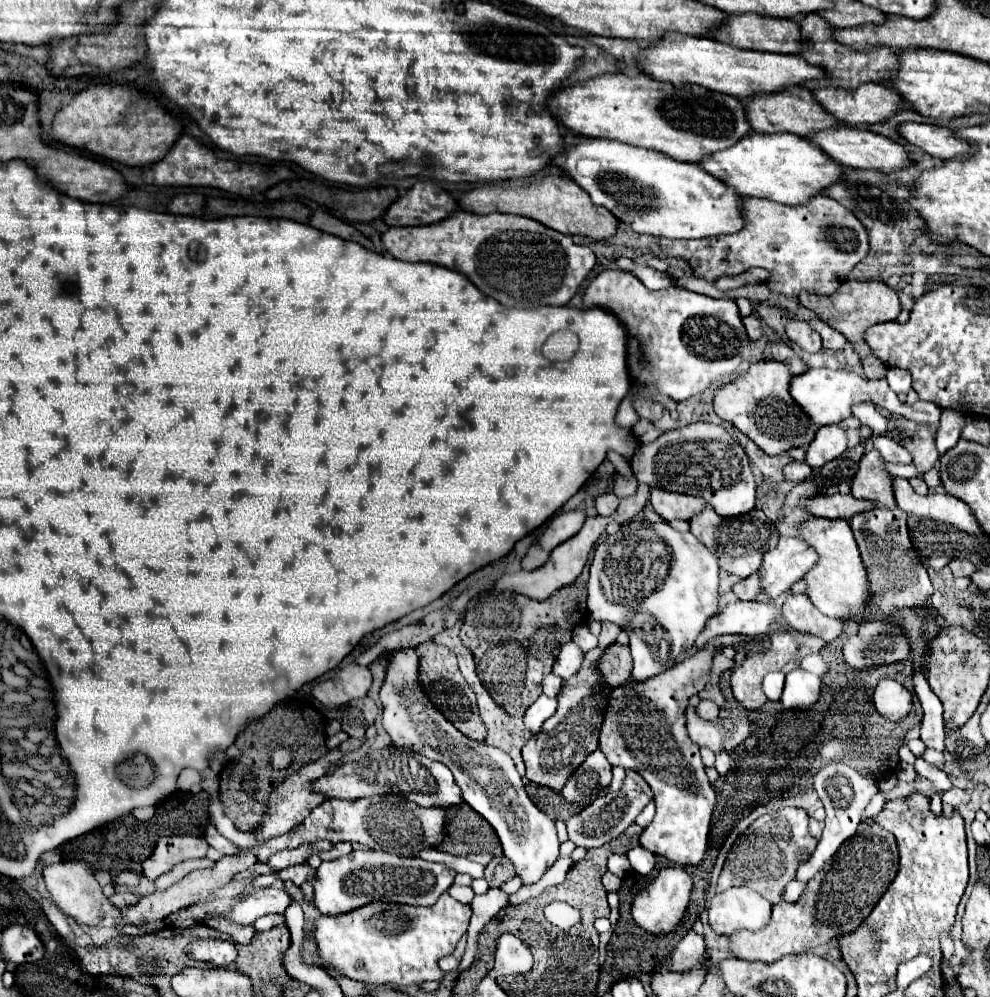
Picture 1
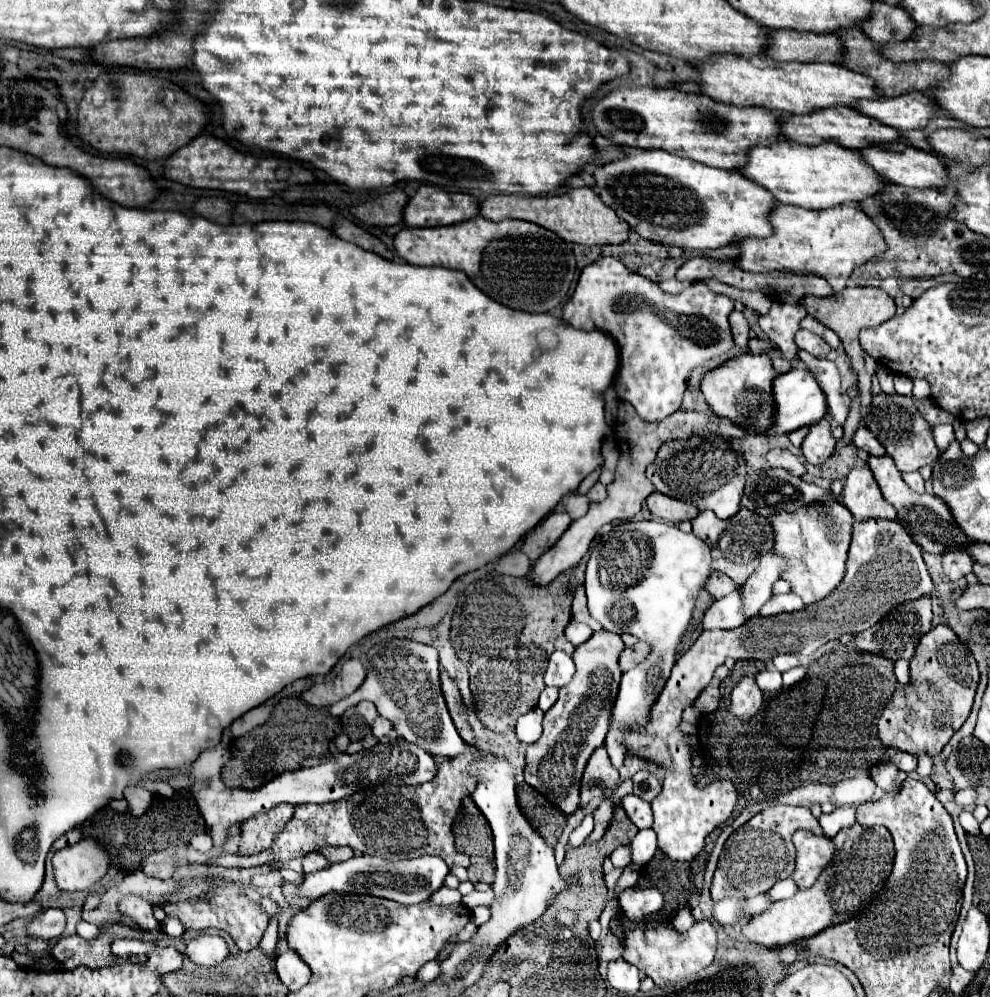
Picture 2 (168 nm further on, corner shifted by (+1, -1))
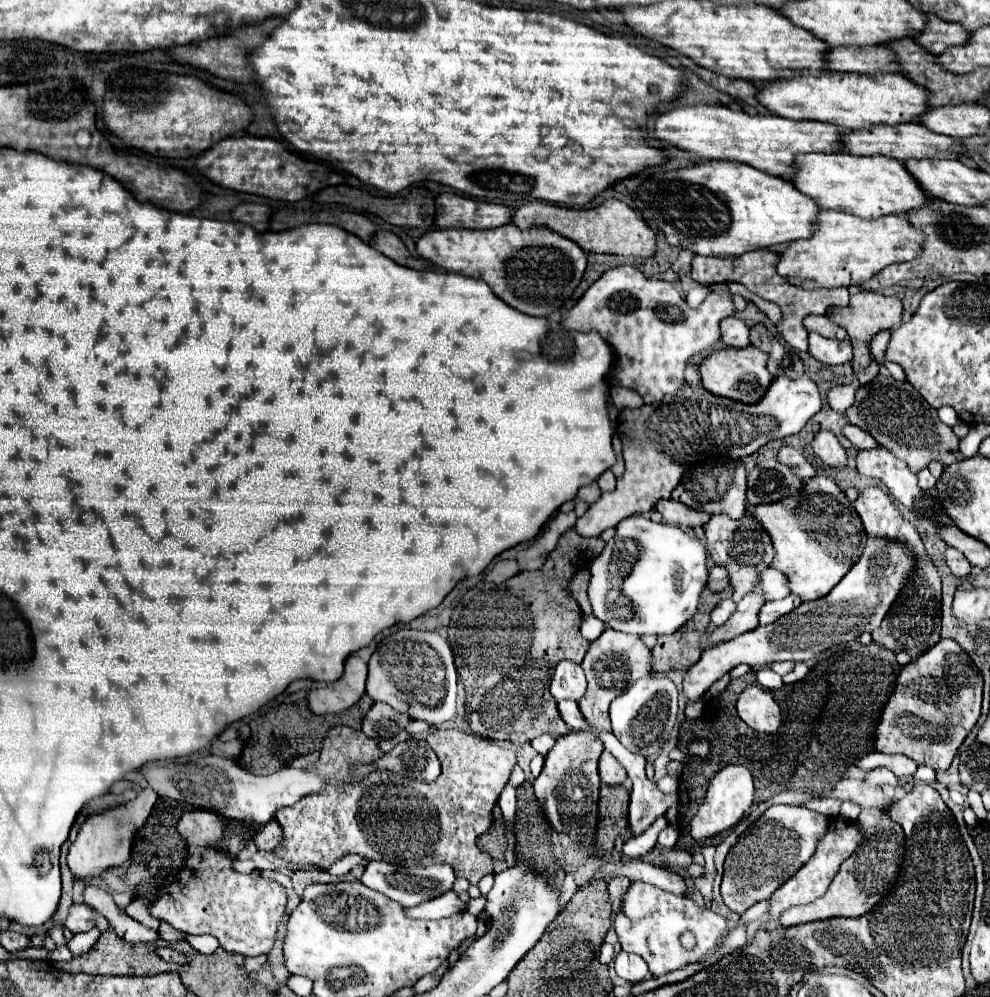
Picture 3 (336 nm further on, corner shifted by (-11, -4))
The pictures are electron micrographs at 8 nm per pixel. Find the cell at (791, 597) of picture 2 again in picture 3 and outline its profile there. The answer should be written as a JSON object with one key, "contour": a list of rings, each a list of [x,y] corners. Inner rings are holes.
{"contour":[[[789,594],[789,596],[783,598],[783,600],[765,602],[763,608],[759,610],[759,626],[767,626],[767,624],[775,622],[777,618],[781,618],[781,616],[785,616],[787,612],[795,610],[799,604],[801,604],[801,598],[799,598],[799,596],[793,596],[793,594]]]}

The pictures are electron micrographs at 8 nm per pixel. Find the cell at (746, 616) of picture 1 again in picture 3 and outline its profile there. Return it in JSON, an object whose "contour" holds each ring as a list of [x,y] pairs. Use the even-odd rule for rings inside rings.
{"contour":[[[721,600],[721,602],[711,610],[711,622],[713,622],[715,626],[725,624],[727,618],[735,612],[735,608],[737,608],[737,604],[735,604],[733,600]]]}

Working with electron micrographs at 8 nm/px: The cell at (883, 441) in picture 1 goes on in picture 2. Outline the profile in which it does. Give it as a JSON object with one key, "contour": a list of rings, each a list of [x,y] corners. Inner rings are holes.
{"contour":[[[859,427],[859,429],[855,431],[853,443],[855,443],[855,447],[867,451],[869,455],[877,455],[877,457],[887,455],[887,451],[883,449],[883,445],[879,445],[879,441],[875,441],[875,435],[873,435],[867,427]]]}

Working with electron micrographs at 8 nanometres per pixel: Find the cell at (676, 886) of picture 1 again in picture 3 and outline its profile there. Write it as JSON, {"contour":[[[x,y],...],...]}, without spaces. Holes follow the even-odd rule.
{"contour":[[[639,880],[631,882],[629,890],[623,894],[621,910],[615,914],[613,926],[615,926],[621,948],[625,952],[639,954],[647,962],[649,972],[653,976],[663,976],[667,972],[673,972],[687,964],[703,960],[705,956],[713,954],[719,948],[723,936],[727,934],[725,918],[721,918],[719,914],[699,908],[687,896],[675,896],[671,892],[665,892],[653,884],[645,884]],[[685,930],[691,930],[697,938],[697,944],[693,950],[685,950],[679,942]]]}

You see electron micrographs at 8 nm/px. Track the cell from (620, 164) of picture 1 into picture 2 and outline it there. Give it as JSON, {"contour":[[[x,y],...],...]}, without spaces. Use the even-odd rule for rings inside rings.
{"contour":[[[629,149],[623,155],[625,157],[595,169],[595,193],[605,205],[609,205],[617,213],[617,217],[629,223],[629,227],[637,231],[643,239],[691,251],[717,249],[729,243],[737,243],[743,237],[771,235],[767,213],[775,205],[775,199],[767,189],[747,181],[741,173],[707,167],[661,149]]]}

